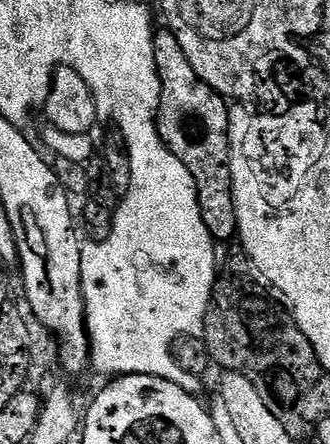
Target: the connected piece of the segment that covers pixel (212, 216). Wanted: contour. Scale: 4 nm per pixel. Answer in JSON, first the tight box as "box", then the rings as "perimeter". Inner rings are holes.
{"box":[153,27,239,243],"perimeter":[[[166,27],[155,29],[153,39],[153,59],[157,63],[157,71],[161,79],[161,99],[159,100],[159,134],[185,163],[189,175],[193,175],[193,183],[197,187],[197,203],[201,207],[201,219],[205,219],[205,227],[216,243],[236,240],[239,224],[237,223],[237,207],[234,203],[234,187],[231,178],[231,124],[229,123],[229,105],[223,94],[209,87],[193,71],[193,63],[189,63],[189,55],[177,43],[177,35],[173,35]]]}

